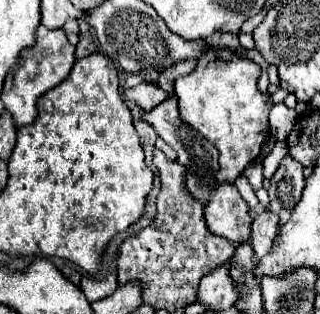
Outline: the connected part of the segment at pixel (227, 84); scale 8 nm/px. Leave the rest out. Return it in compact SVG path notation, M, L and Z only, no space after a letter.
M209 49L209 53L199 57L197 67L189 75L175 81L179 115L219 151L219 183L233 183L243 169L257 159L261 145L269 135L267 115L271 101L257 89L259 75L261 67L257 63L241 59L237 53L225 55L225 51Z

